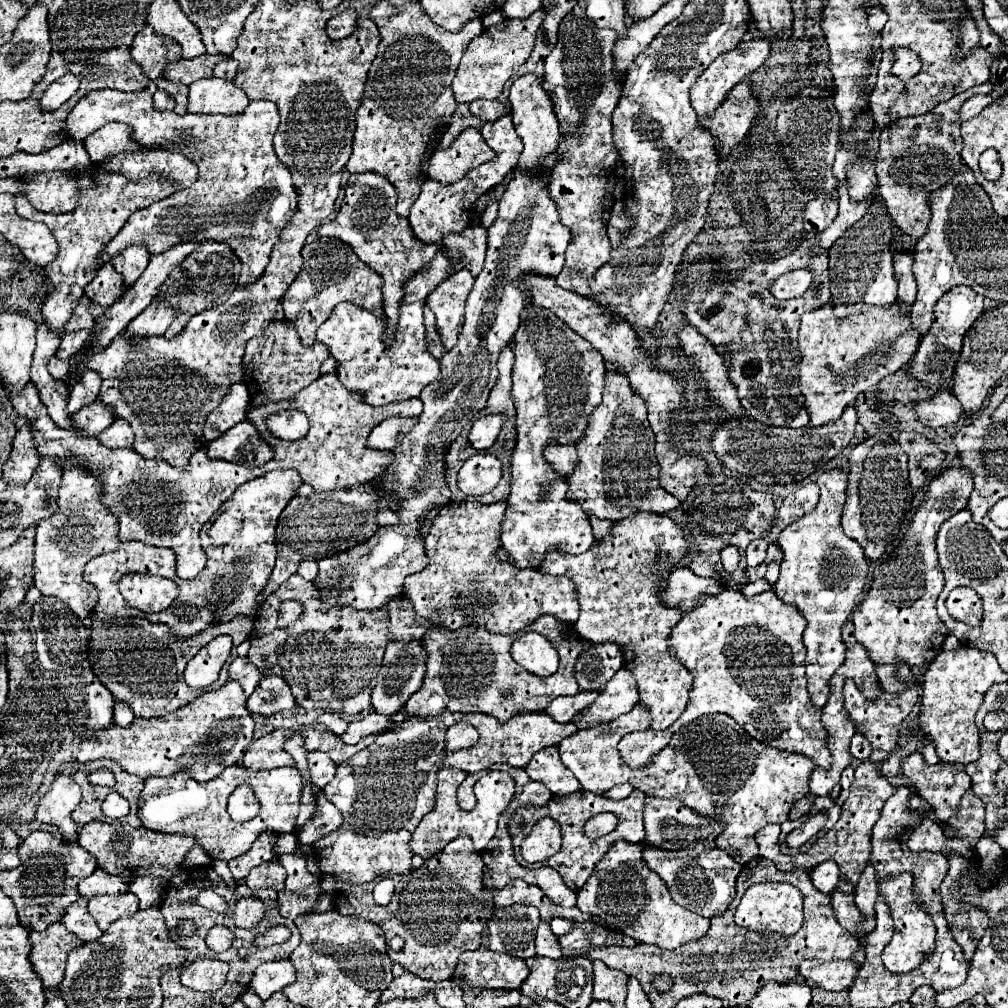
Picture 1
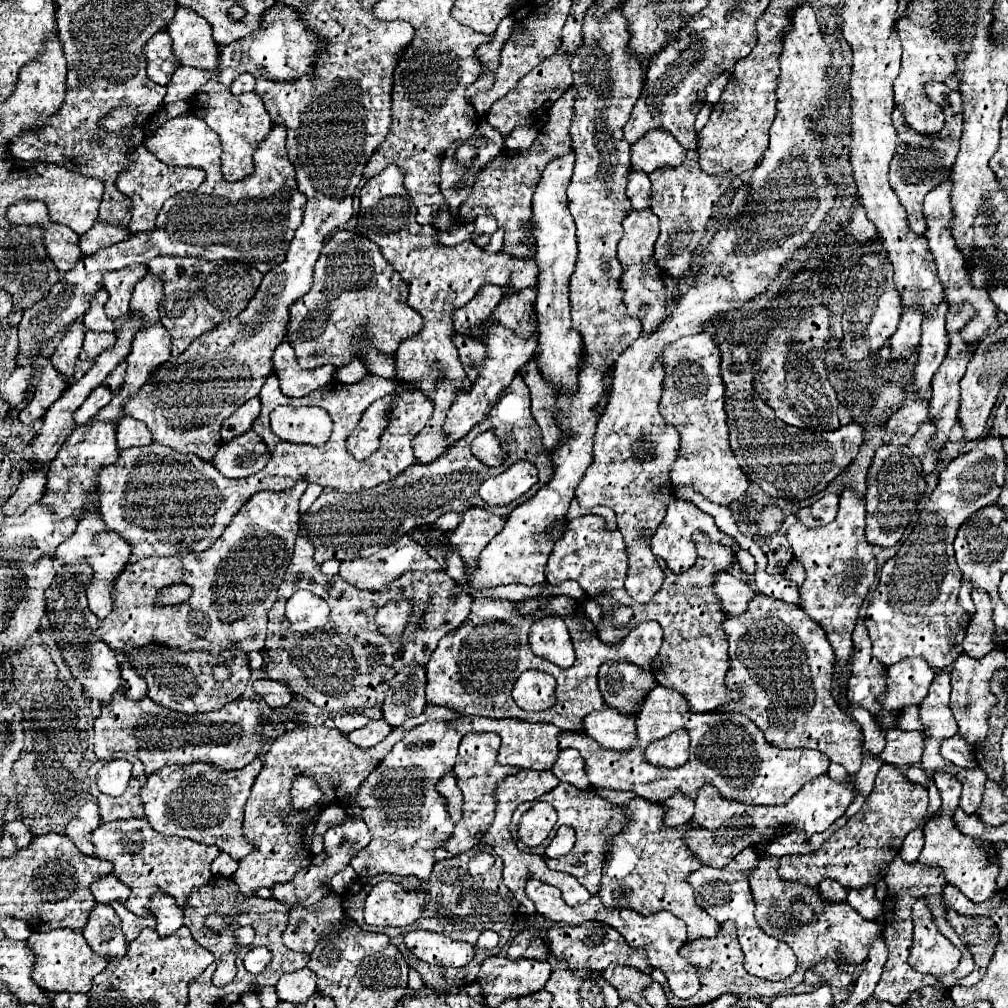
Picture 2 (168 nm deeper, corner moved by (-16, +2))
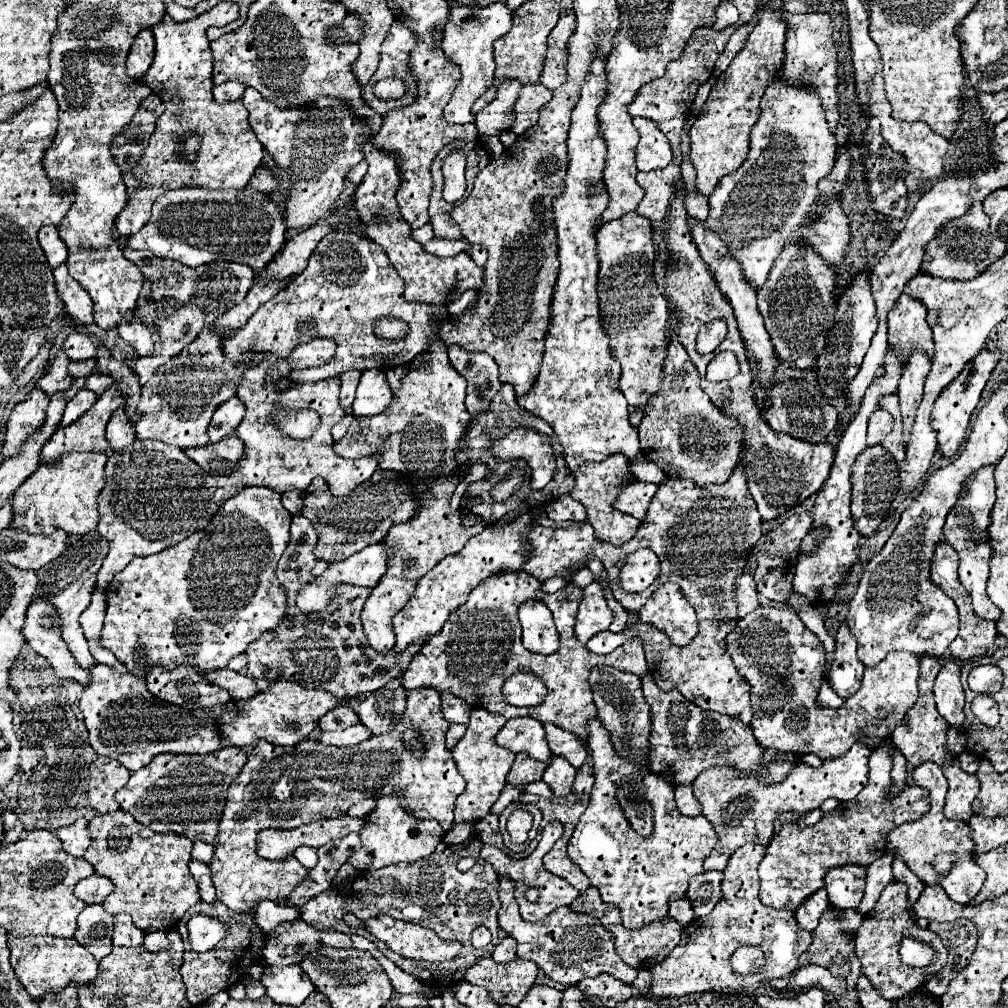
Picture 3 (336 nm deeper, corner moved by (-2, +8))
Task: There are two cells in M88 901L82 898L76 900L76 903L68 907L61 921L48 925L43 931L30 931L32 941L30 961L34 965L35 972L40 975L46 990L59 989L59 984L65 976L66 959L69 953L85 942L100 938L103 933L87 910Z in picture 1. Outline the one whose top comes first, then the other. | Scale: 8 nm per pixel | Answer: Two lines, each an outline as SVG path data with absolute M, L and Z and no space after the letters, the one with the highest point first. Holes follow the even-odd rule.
M82 898L76 900L76 903L68 907L61 920L68 932L78 936L83 943L96 940L103 933L87 910L88 901Z
M62 921L50 924L43 931L30 931L32 941L32 952L30 961L34 965L34 970L40 975L44 989L59 989L59 984L65 976L66 959L69 953L83 944L82 940L64 927Z

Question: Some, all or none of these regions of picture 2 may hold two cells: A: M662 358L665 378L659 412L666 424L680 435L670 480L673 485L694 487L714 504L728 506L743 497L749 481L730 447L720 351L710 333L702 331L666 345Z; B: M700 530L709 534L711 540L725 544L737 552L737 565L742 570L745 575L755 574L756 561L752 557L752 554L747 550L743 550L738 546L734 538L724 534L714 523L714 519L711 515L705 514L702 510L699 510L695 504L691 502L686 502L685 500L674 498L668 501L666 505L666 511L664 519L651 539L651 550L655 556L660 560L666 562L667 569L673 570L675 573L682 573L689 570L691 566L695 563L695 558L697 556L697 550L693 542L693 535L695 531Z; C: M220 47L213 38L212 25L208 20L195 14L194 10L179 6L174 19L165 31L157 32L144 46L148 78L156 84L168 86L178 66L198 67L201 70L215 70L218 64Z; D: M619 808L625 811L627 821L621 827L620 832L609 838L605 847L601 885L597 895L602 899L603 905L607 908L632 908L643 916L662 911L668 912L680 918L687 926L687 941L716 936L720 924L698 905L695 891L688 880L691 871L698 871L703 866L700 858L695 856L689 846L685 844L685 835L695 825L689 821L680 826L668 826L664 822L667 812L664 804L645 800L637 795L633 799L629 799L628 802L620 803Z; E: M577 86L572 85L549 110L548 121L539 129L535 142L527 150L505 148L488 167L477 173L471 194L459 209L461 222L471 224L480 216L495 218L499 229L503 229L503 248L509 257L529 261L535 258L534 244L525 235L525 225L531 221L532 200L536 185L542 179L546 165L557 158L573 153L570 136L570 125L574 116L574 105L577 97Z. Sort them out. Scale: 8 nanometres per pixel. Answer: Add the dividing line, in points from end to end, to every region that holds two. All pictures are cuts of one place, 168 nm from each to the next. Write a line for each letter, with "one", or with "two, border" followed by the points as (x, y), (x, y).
A: one
B: one
C: two, border (164, 31), (170, 38), (171, 50), (179, 65)
D: one
E: one

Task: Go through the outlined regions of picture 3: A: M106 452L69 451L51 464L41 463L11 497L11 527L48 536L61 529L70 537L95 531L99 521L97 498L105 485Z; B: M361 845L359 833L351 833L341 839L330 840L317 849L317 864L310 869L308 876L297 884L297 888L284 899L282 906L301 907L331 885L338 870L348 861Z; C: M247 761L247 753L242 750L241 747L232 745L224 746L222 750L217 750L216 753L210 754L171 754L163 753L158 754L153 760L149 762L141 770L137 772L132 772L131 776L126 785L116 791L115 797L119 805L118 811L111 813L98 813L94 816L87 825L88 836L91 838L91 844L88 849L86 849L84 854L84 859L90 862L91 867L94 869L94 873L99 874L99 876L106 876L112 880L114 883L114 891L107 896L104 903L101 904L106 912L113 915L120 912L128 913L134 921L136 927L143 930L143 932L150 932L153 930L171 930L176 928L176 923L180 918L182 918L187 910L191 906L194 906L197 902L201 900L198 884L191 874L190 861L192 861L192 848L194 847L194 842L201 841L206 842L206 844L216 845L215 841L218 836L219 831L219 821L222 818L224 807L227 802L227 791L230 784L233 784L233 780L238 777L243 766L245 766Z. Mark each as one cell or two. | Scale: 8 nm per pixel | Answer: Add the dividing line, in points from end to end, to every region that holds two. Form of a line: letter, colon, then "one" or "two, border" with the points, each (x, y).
A: one
B: one
C: two, border (120, 809), (127, 811), (136, 820), (153, 831), (174, 831), (185, 835), (193, 842)

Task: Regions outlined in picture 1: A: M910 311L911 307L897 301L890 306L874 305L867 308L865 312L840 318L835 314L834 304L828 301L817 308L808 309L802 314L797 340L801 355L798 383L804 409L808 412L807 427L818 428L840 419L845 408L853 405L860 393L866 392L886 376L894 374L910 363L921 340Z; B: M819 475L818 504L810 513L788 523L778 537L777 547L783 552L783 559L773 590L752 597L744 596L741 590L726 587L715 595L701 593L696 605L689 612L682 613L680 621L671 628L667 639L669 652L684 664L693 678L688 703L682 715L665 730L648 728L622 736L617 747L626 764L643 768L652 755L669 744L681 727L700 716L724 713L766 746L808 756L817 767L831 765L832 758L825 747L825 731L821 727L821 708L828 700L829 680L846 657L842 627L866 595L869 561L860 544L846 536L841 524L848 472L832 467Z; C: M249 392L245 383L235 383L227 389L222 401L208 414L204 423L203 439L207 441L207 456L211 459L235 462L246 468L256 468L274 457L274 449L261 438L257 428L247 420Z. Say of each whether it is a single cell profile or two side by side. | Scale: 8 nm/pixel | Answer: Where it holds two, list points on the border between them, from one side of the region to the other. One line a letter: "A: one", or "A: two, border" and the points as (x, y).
A: one
B: two, border (773, 590), (791, 603), (806, 622), (802, 633), (806, 688), (808, 699), (820, 709)
C: two, border (246, 419), (238, 421), (207, 443)

